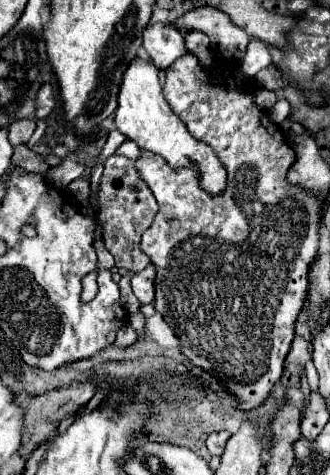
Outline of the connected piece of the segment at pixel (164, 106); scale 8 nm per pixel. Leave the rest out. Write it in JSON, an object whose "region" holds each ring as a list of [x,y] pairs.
{"region":[[[140,57],[132,59],[120,83],[114,121],[122,135],[138,143],[138,147],[162,155],[172,167],[196,167],[200,171],[200,185],[208,189],[212,195],[224,189],[226,171],[222,163],[216,159],[214,151],[206,143],[196,141],[188,133],[184,121],[174,113],[170,103],[164,99],[162,85],[158,79],[158,67],[154,65],[154,61],[140,59]]]}

